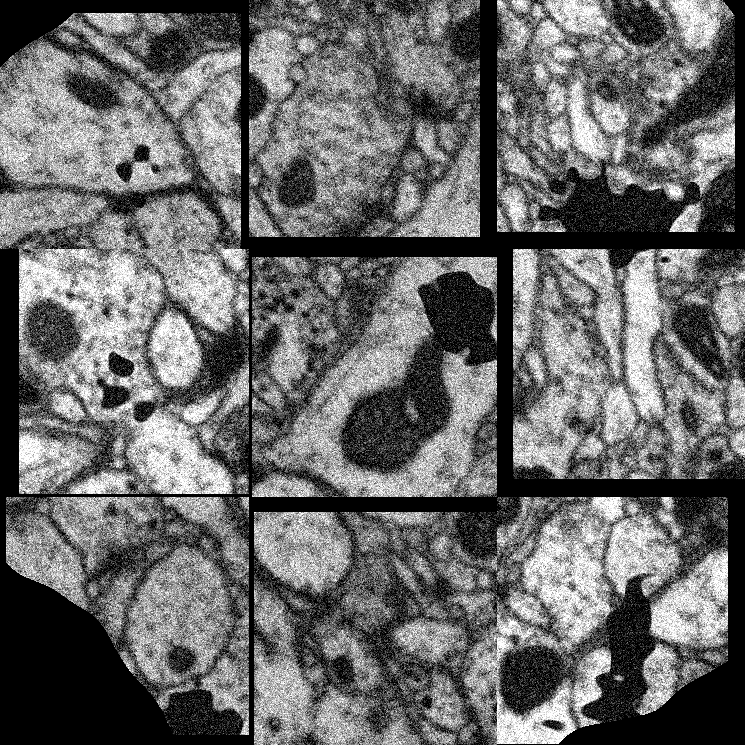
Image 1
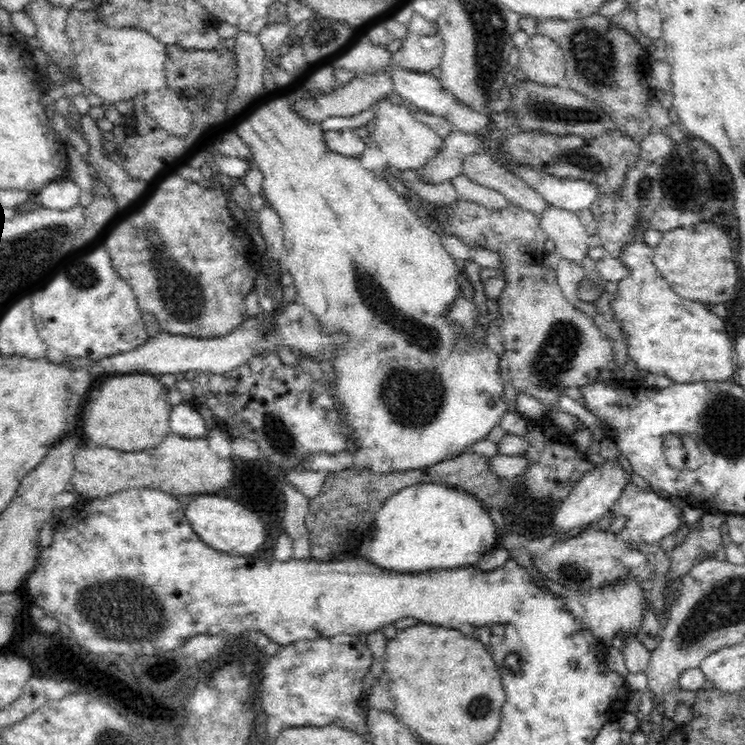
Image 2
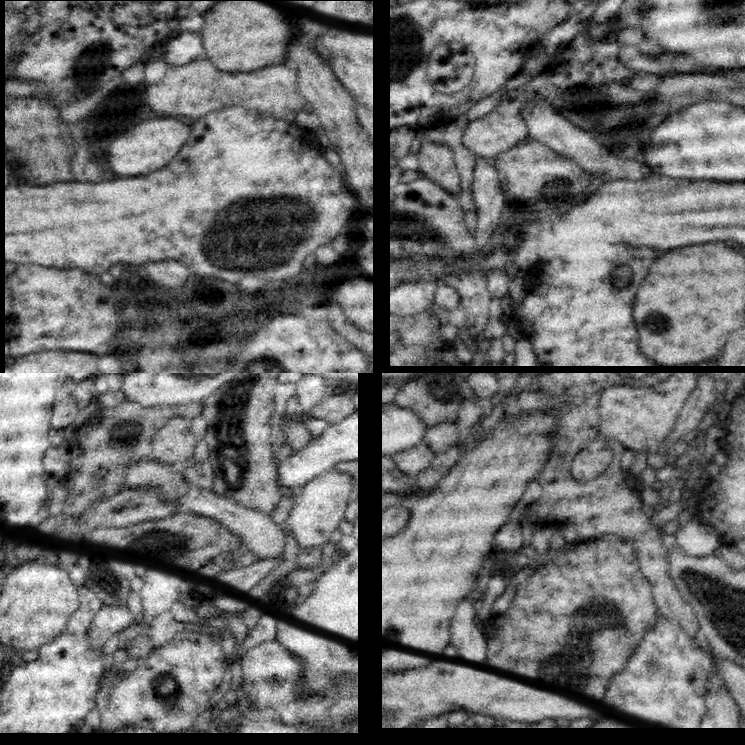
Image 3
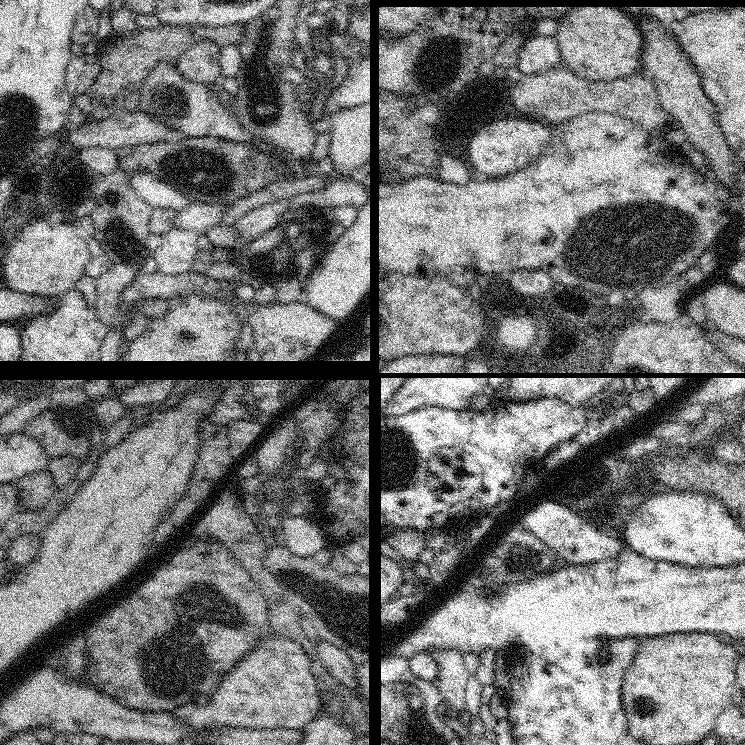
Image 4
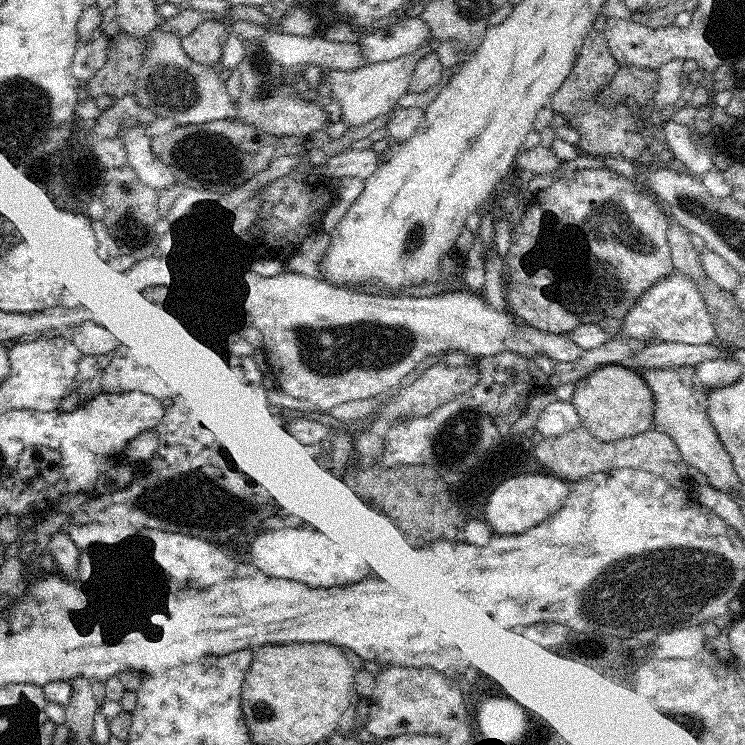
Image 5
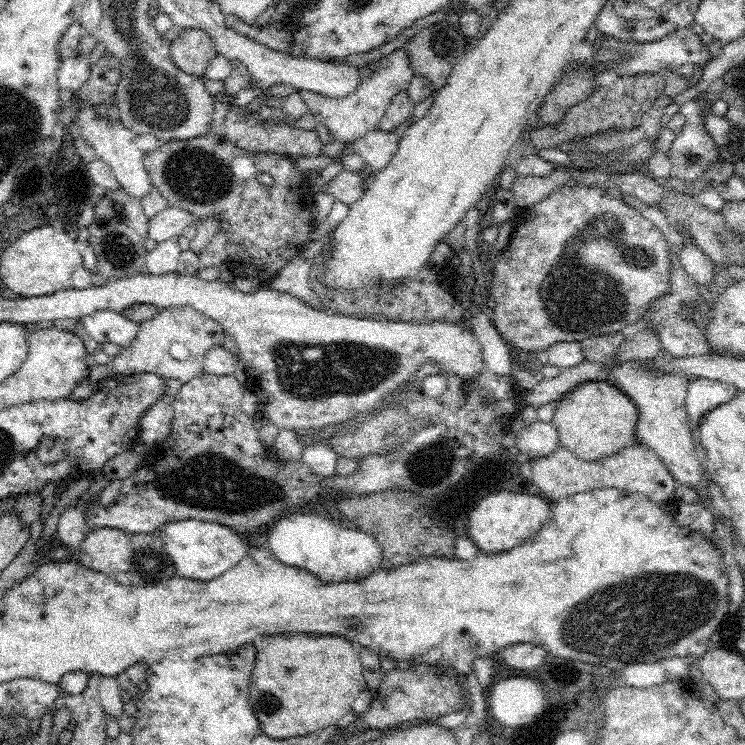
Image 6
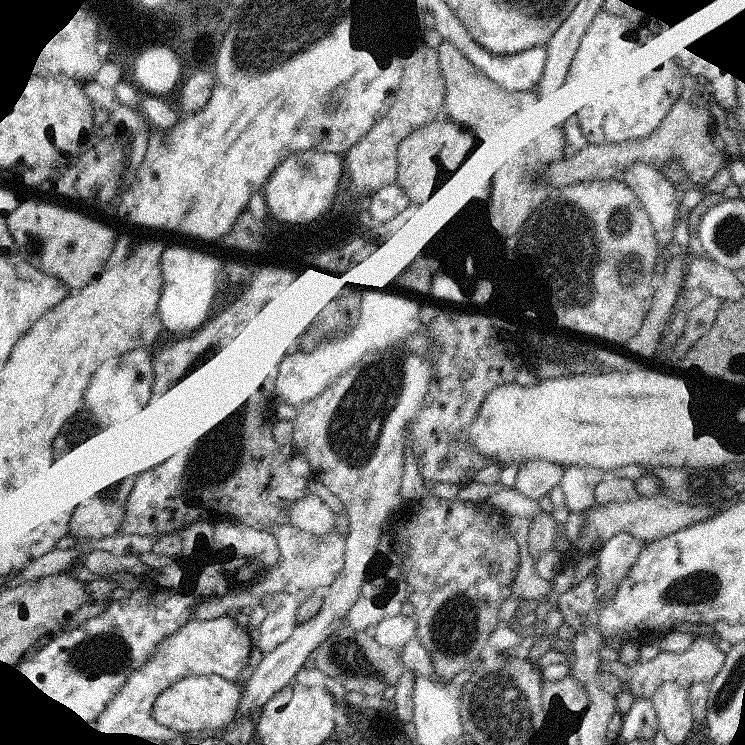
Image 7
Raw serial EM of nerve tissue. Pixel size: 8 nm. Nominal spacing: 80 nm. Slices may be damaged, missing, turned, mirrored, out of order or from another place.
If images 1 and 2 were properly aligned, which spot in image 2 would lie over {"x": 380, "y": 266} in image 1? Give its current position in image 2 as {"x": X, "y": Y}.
{"x": 276, "y": 285}

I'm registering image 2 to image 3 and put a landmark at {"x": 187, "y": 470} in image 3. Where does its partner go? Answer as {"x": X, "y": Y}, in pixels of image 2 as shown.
{"x": 529, "y": 85}

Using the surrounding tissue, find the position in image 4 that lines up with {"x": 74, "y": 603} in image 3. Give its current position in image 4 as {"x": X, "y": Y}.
{"x": 87, "y": 258}

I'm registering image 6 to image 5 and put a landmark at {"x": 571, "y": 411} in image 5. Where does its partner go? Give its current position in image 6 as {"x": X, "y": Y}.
{"x": 555, "y": 429}

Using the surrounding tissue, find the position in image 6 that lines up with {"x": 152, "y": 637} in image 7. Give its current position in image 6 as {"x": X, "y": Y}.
{"x": 28, "y": 426}

